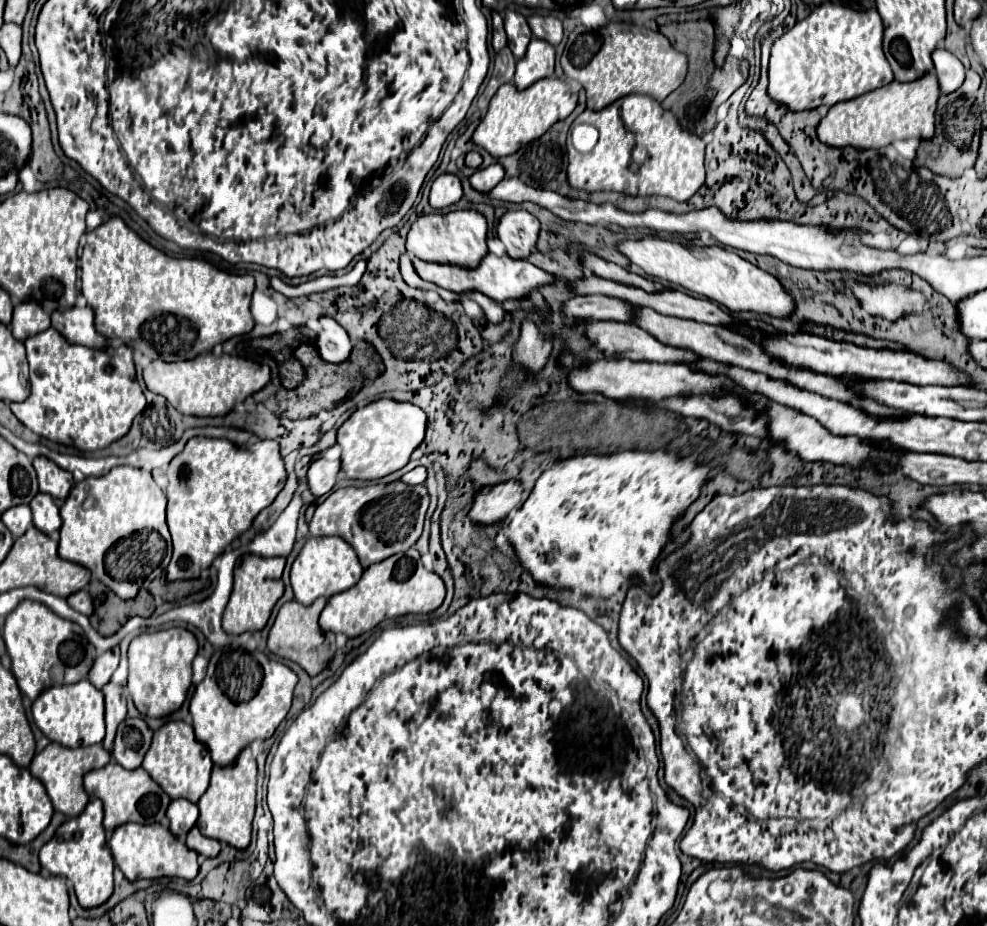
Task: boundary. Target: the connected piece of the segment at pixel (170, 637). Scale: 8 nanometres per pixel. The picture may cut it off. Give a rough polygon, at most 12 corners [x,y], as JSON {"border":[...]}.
{"border":[[142,633],[128,649],[128,691],[140,713],[180,709],[196,637]]}

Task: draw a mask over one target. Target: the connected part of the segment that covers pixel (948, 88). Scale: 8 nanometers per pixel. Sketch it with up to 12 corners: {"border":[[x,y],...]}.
{"border":[[938,47],[932,61],[942,93],[964,83],[964,65]]}

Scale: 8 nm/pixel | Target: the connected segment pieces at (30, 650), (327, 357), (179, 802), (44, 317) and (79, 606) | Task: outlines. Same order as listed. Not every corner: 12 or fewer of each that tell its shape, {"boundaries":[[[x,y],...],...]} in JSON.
{"boundaries":[[[24,599],[6,651],[24,697],[86,679],[94,649],[80,625]],[[320,317],[316,349],[324,361],[342,363],[352,351],[348,333]],[[186,799],[170,803],[166,817],[176,837],[198,821],[198,805]],[[34,301],[14,307],[10,329],[24,341],[50,327],[50,315]],[[86,589],[68,597],[70,607],[78,613],[94,611]]]}

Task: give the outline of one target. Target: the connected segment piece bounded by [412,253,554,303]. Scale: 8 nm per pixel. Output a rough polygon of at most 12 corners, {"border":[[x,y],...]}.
{"border":[[488,253],[476,269],[426,263],[416,273],[448,291],[478,289],[494,301],[554,281],[526,259]]}

